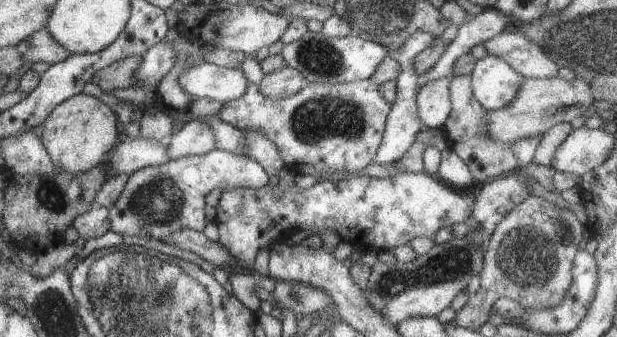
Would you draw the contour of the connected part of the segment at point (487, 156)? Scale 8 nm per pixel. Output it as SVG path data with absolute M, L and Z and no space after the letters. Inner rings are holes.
M470 75L452 76L448 85L450 94L451 109L448 118L443 122L441 128L446 130L447 145L458 155L458 158L464 162L466 168L472 174L472 178L476 186L490 182L495 177L507 174L508 172L519 169L519 162L510 150L511 144L502 144L494 142L488 132L486 132L486 116L487 110L482 108L481 104L474 98L472 94Z

